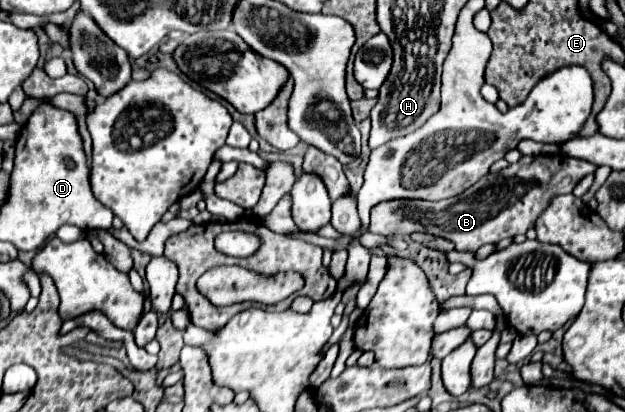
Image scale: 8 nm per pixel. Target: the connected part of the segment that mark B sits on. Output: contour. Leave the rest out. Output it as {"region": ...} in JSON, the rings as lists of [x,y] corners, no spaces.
{"region":[[[564,154],[554,156],[522,156],[516,164],[510,164],[506,170],[498,174],[486,174],[480,178],[472,188],[464,190],[460,196],[440,200],[440,202],[426,202],[426,200],[394,200],[394,202],[380,202],[372,208],[370,214],[370,232],[382,236],[394,234],[412,234],[412,232],[428,232],[434,236],[442,236],[456,244],[456,250],[470,250],[476,252],[480,246],[490,242],[500,242],[504,238],[514,238],[518,234],[526,234],[528,228],[534,228],[536,218],[540,212],[550,204],[550,200],[558,194],[570,194],[572,188],[588,174],[594,174],[596,164],[584,162],[578,158],[568,158]]]}

